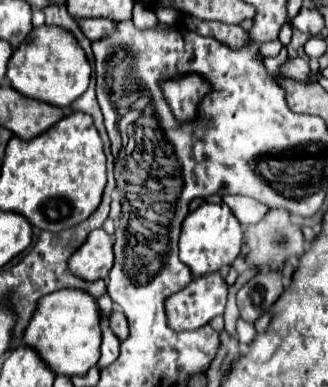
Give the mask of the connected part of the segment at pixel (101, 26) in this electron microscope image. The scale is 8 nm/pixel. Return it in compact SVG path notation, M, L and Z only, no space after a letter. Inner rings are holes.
M74 18L74 20L80 26L80 30L86 34L86 38L92 42L102 36L108 36L116 28L112 20L104 20L104 18Z

